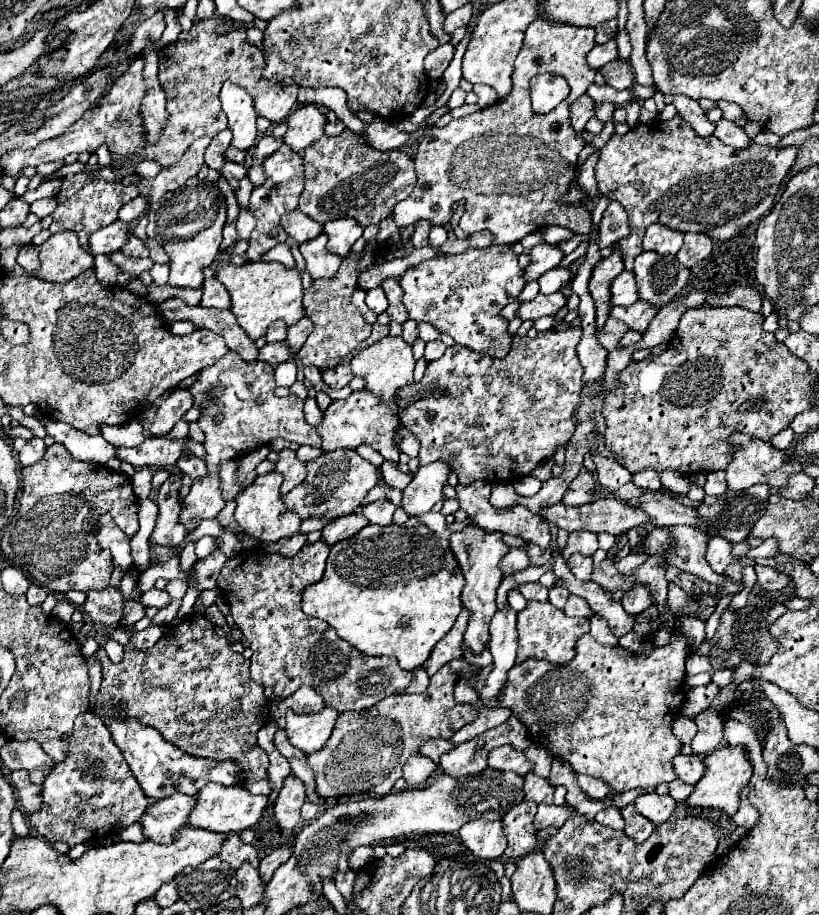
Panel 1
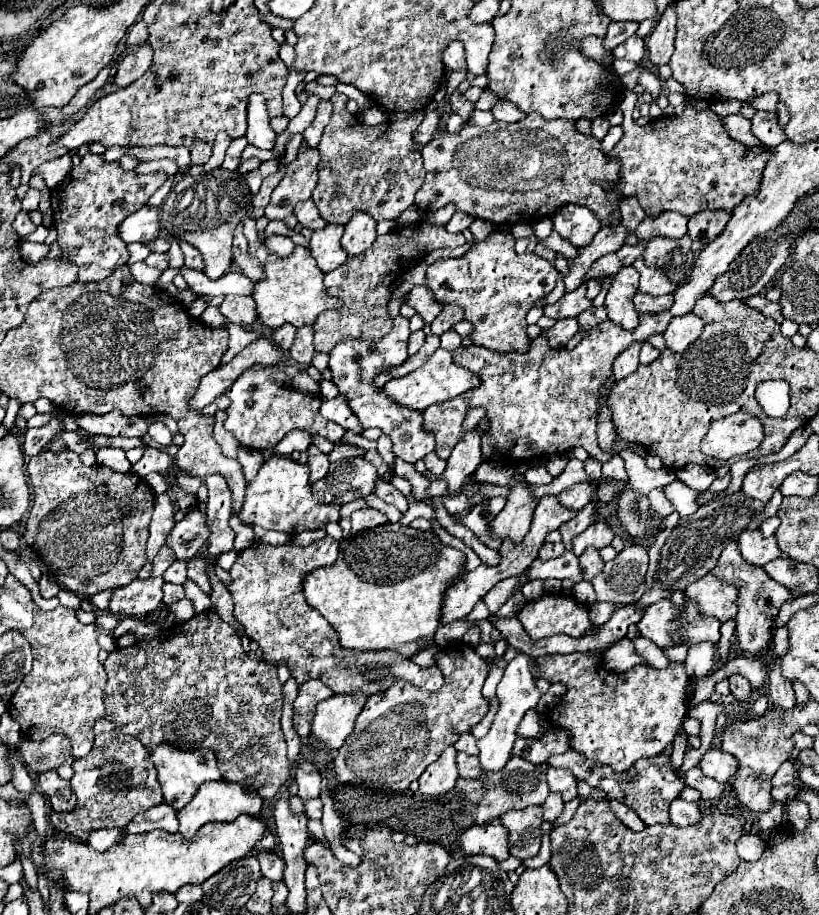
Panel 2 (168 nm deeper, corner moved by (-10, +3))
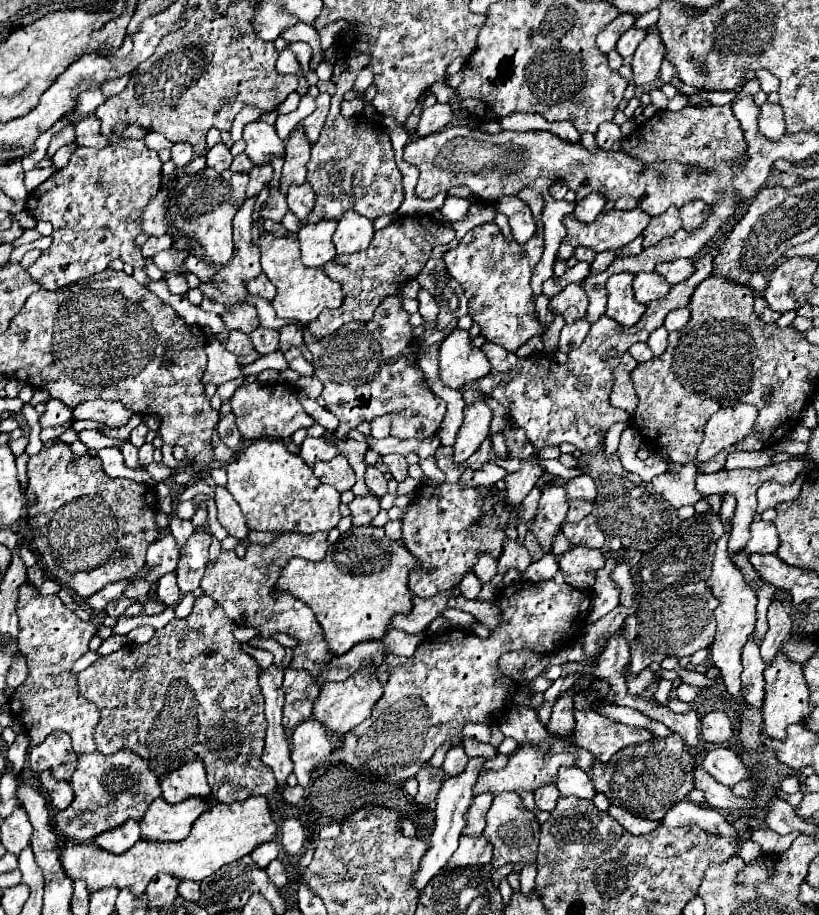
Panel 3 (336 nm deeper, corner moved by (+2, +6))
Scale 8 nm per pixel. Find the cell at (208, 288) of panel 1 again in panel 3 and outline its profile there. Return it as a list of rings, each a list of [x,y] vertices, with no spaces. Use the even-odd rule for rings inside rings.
[[[243,303],[243,307],[231,307],[231,311],[225,311],[223,321],[229,329],[237,329],[243,333],[253,333],[259,327],[259,317],[255,305]]]

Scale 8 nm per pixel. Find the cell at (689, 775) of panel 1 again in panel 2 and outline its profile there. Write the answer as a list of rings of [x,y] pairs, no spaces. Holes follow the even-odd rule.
[[[711,748],[703,754],[703,758],[699,762],[699,768],[709,778],[715,778],[717,782],[727,782],[727,780],[733,778],[733,774],[737,770],[737,762],[731,754],[721,752],[719,748]]]

